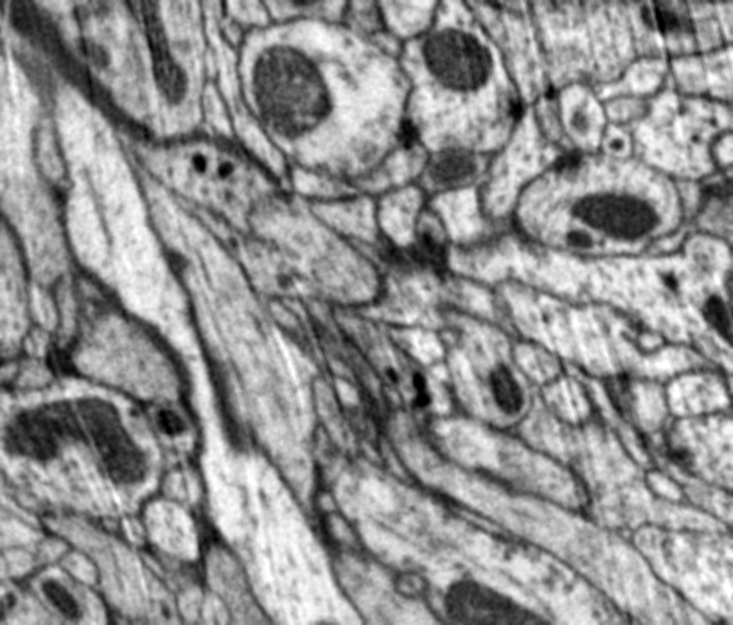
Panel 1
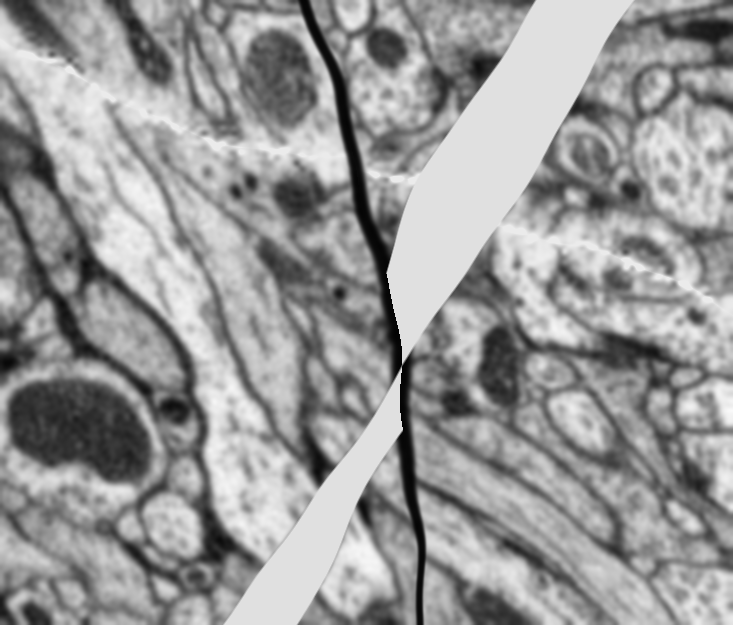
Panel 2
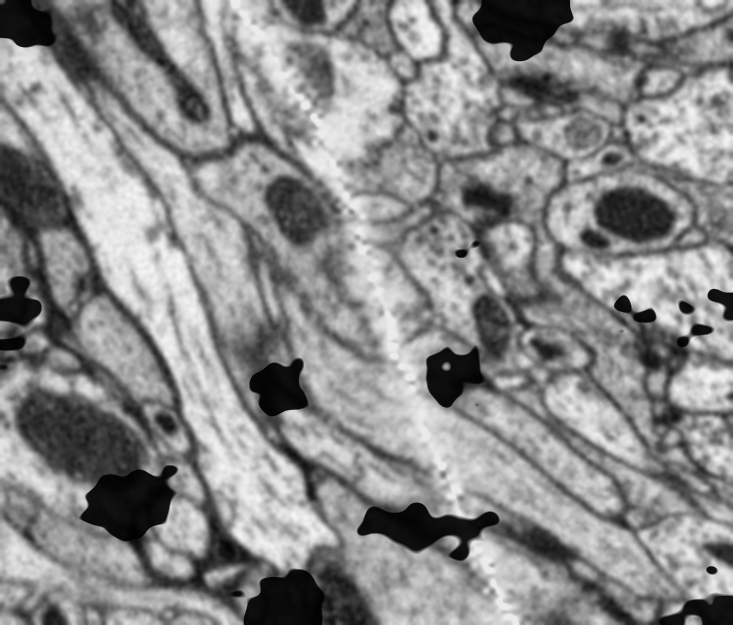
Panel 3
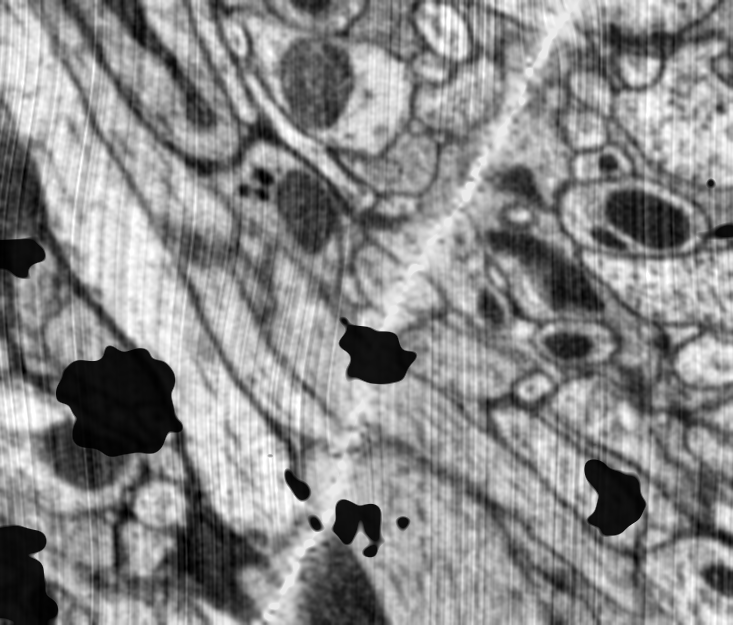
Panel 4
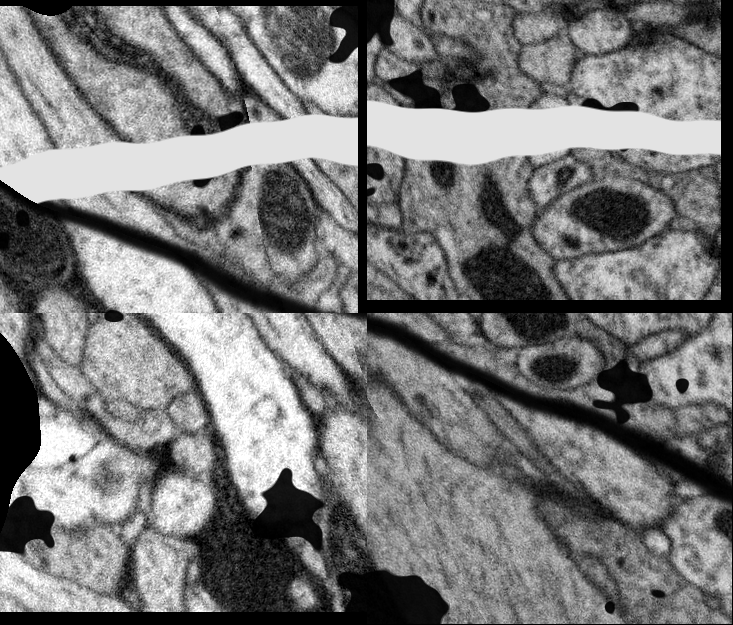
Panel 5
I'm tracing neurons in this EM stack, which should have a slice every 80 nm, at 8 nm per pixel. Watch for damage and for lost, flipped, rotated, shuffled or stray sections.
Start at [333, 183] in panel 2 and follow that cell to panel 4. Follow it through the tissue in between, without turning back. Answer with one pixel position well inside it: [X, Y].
[357, 197]

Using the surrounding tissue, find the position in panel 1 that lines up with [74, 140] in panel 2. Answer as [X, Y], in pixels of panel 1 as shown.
[88, 169]

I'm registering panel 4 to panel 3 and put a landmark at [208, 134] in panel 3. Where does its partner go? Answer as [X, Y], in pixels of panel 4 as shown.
[206, 138]

